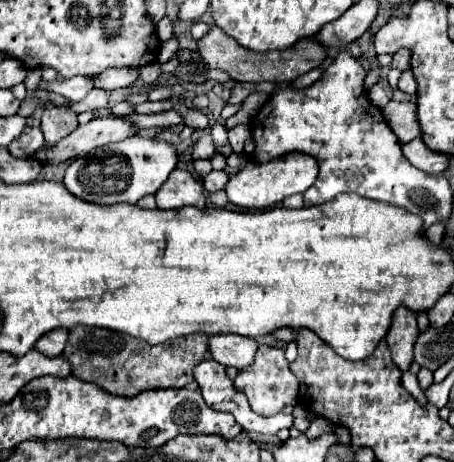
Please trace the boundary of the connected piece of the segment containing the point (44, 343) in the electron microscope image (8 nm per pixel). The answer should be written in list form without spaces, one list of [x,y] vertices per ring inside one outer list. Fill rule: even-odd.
[[[53,329],[49,333],[45,333],[37,343],[35,343],[35,349],[41,351],[43,355],[47,357],[59,357],[65,349],[65,343],[67,343],[67,329]]]

